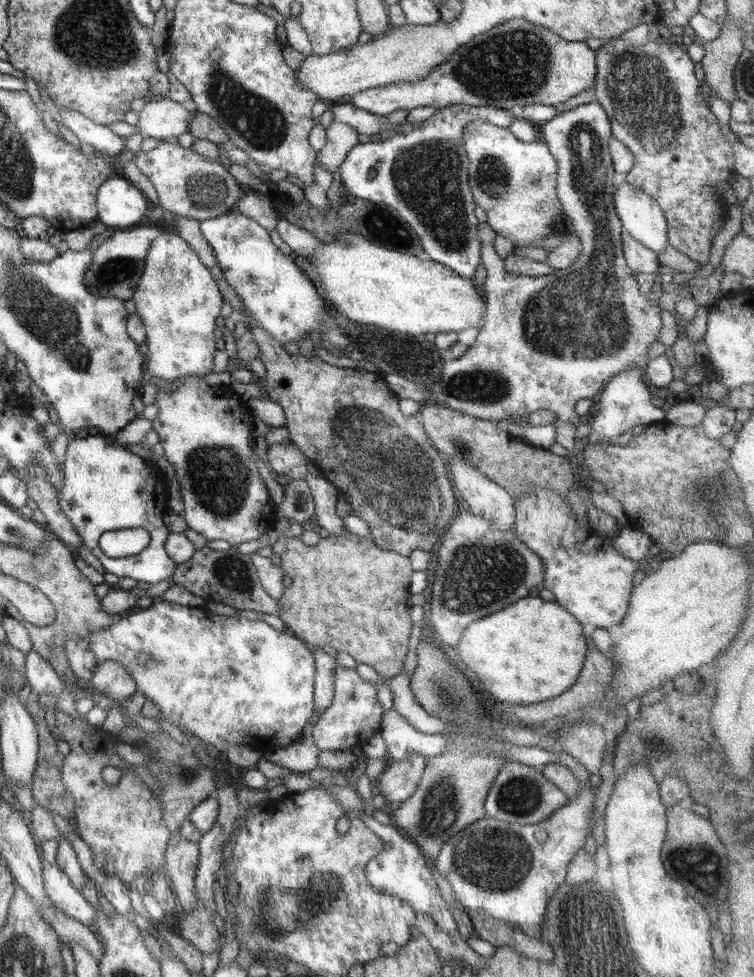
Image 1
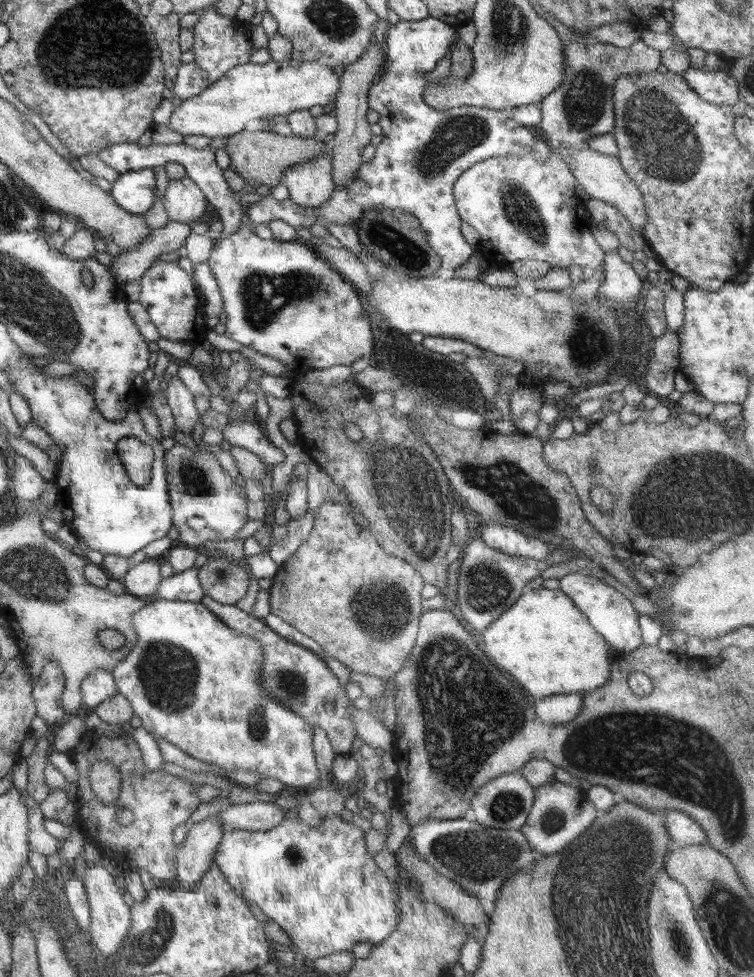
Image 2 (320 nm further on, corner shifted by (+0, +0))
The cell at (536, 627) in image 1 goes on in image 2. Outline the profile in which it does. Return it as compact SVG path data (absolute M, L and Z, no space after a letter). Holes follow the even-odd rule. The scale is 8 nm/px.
M543 586L525 590L510 610L492 622L480 634L480 648L498 668L518 678L518 684L534 698L583 694L604 686L615 655L567 594Z

